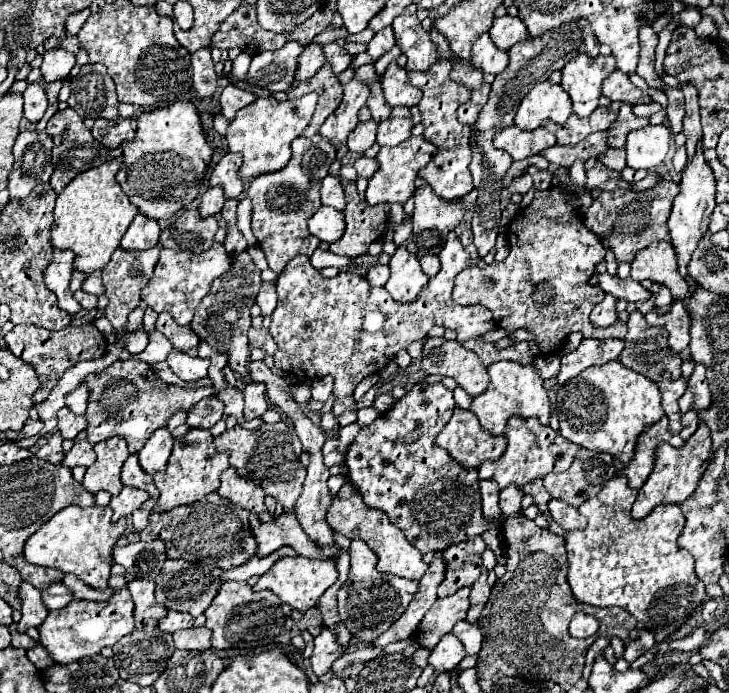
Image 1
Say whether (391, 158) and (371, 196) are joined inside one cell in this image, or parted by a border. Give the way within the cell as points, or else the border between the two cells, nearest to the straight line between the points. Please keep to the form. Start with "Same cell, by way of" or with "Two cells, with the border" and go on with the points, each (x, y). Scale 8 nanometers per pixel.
Same cell, by way of (385, 176)

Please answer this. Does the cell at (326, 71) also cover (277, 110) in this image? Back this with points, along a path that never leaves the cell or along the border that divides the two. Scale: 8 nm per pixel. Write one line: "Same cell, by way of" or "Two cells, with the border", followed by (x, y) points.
Two cells, with the border (288, 99), (296, 100), (311, 92), (316, 92), (319, 95), (319, 101), (312, 120), (304, 129), (303, 136)

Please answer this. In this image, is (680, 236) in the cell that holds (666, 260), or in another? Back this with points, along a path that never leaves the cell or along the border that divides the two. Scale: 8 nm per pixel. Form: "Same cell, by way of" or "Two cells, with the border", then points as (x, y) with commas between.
Two cells, with the border (669, 238), (669, 242), (672, 242), (677, 253), (678, 271), (684, 275), (689, 283), (690, 295)

